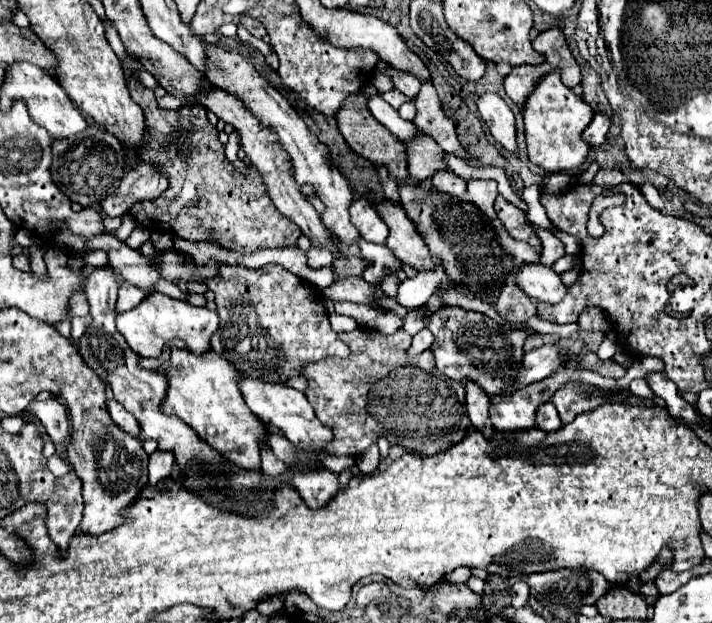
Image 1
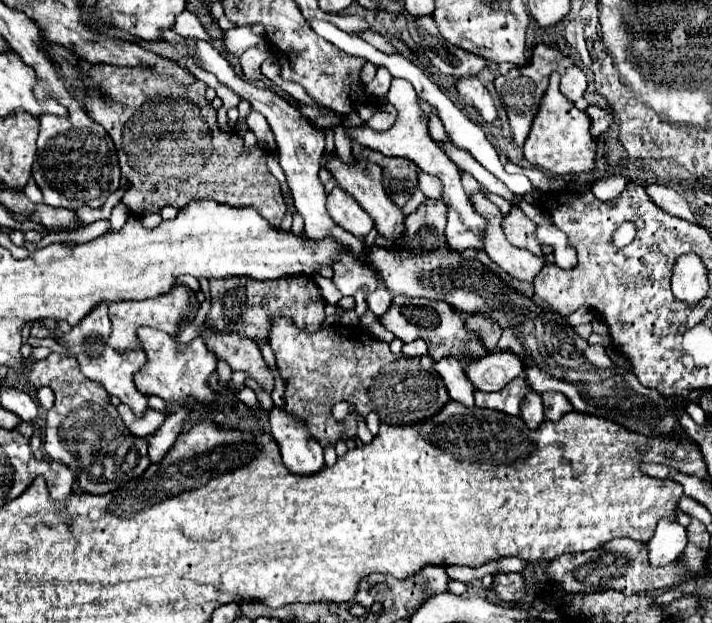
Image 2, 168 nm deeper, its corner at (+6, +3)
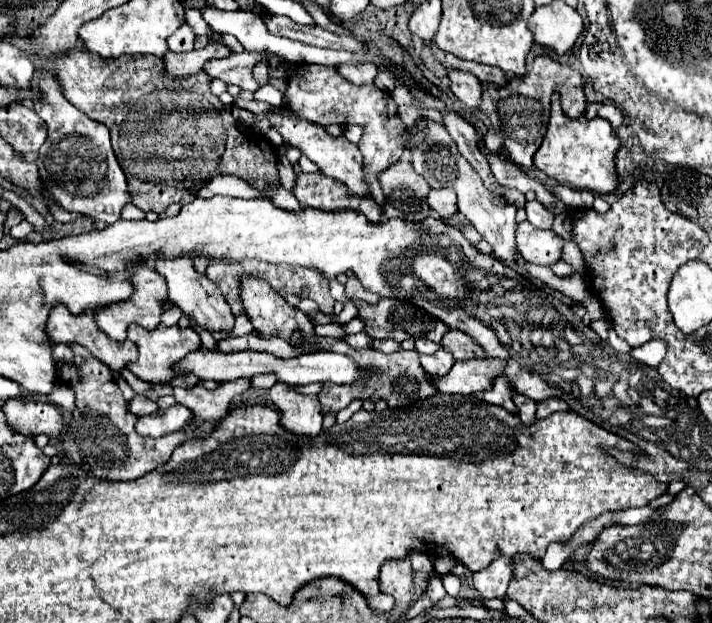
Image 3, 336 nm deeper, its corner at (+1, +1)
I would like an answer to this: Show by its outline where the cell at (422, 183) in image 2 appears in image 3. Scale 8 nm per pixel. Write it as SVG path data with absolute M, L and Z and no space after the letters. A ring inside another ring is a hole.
M431 189L427 197L431 209L437 211L441 219L451 219L457 213L457 197L451 189Z

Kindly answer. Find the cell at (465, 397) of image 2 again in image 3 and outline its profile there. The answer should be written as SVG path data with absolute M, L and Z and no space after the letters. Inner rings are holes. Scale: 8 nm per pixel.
M439 349L439 351L433 353L433 355L421 355L421 353L419 353L419 361L421 361L421 367L423 367L429 375L445 375L445 373L449 373L449 369L451 369L451 365L453 365L455 359L453 359L451 353Z

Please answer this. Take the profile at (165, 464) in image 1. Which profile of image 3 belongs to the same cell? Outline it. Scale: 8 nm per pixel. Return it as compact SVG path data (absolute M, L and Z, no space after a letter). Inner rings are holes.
M249 377L221 383L221 387L213 389L213 391L207 391L203 387L195 387L195 389L175 387L173 389L175 399L181 405L189 407L193 411L193 417L195 417L195 421L185 429L189 431L189 429L201 425L203 421L219 421L221 417L225 417L225 413L229 413L229 403L233 401L233 397L247 391L249 387L251 387Z

